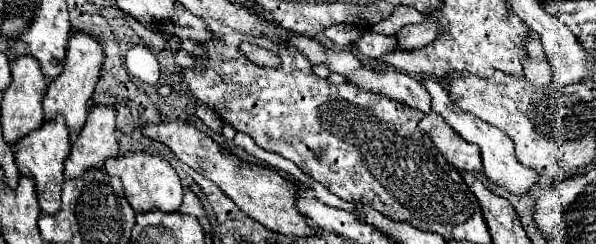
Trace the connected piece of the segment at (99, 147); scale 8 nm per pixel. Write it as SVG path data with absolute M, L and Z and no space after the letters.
M93 106L83 130L71 144L71 154L65 160L65 178L77 178L85 170L103 166L107 158L117 156L115 130L115 106Z

